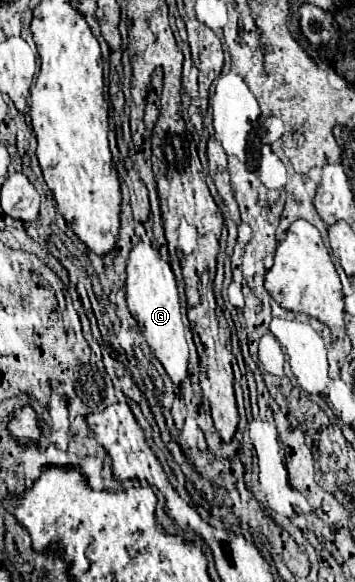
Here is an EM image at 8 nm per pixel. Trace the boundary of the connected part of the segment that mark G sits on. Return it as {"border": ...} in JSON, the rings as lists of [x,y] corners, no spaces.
{"border":[[[141,242],[131,250],[131,258],[127,262],[127,306],[131,316],[137,320],[153,356],[163,364],[173,384],[179,386],[187,378],[189,362],[189,350],[181,322],[181,304],[171,266],[151,244]]]}

